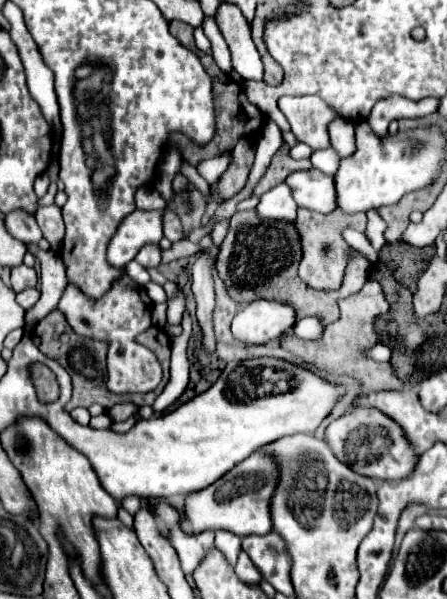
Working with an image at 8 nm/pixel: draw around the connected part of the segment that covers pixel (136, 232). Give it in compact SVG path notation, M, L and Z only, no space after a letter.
M139 211L129 213L113 233L107 245L107 263L121 269L129 263L137 251L147 243L159 243L163 237L161 211Z

